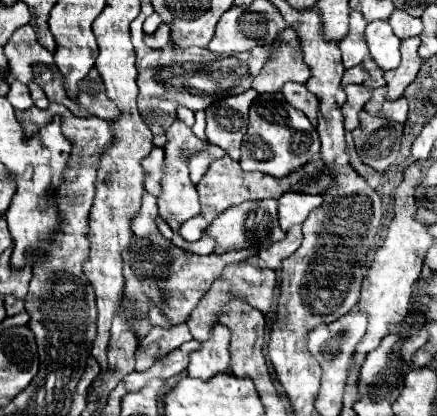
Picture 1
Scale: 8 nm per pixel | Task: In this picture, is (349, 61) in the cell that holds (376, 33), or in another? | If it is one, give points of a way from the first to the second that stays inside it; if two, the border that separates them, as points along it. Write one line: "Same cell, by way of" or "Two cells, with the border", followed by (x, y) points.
Two cells, with the border (368, 23), (366, 30), (364, 31), (364, 37), (366, 38), (366, 43), (370, 52), (370, 57)

